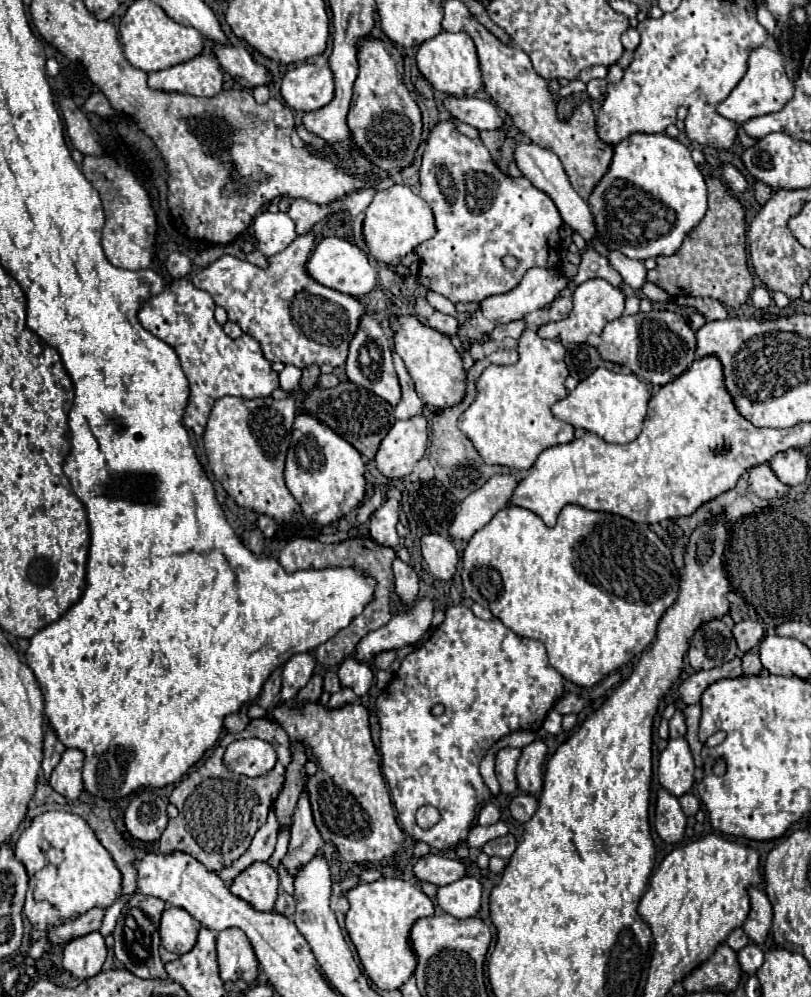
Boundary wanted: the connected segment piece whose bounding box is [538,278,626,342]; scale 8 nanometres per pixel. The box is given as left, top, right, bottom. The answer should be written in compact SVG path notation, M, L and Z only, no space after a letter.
M592 278L580 286L576 286L574 294L574 308L570 312L570 318L562 320L562 322L548 322L544 326L538 328L538 334L544 338L560 338L562 342L586 342L586 338L594 332L594 334L602 334L604 326L616 318L622 316L624 312L624 292L620 288L614 288L610 282L602 280L602 278Z

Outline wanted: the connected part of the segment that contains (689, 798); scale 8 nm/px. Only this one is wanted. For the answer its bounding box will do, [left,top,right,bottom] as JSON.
[678,792,700,816]

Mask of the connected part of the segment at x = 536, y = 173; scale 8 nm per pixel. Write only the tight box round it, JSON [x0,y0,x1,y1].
[514,142,594,242]

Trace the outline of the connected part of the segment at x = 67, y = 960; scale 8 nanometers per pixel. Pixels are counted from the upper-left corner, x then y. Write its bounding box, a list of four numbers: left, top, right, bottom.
[62,932,108,980]

